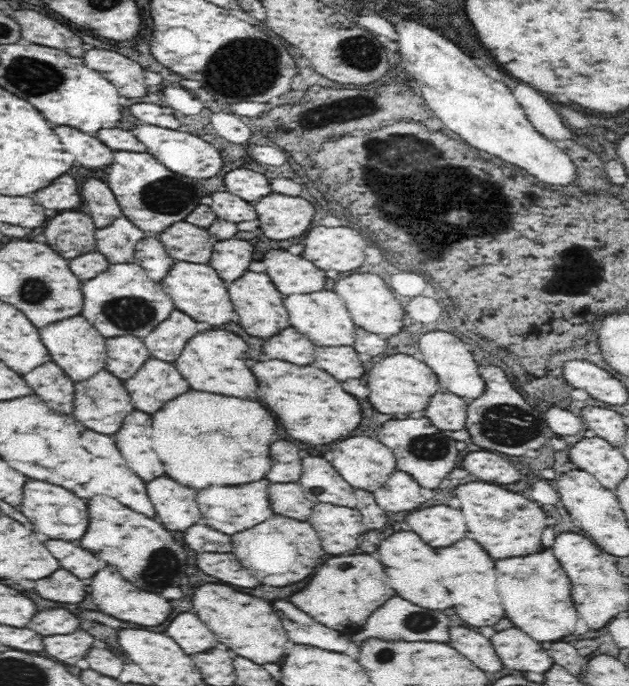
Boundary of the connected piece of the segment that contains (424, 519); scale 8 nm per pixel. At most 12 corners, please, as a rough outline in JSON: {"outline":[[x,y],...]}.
{"outline":[[450,506],[410,512],[406,522],[426,544],[452,546],[466,534]]}

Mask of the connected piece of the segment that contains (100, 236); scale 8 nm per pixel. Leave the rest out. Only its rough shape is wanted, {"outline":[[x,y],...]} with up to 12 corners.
{"outline":[[120,216],[96,230],[96,252],[134,264],[144,230]]}

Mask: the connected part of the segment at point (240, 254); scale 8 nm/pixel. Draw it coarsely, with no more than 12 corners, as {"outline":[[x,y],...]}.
{"outline":[[226,238],[214,242],[210,266],[226,284],[248,272],[252,244]]}

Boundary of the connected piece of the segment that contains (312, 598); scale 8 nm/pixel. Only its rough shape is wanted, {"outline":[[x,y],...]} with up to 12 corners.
{"outline":[[372,556],[332,558],[288,598],[354,634],[396,596]]}

